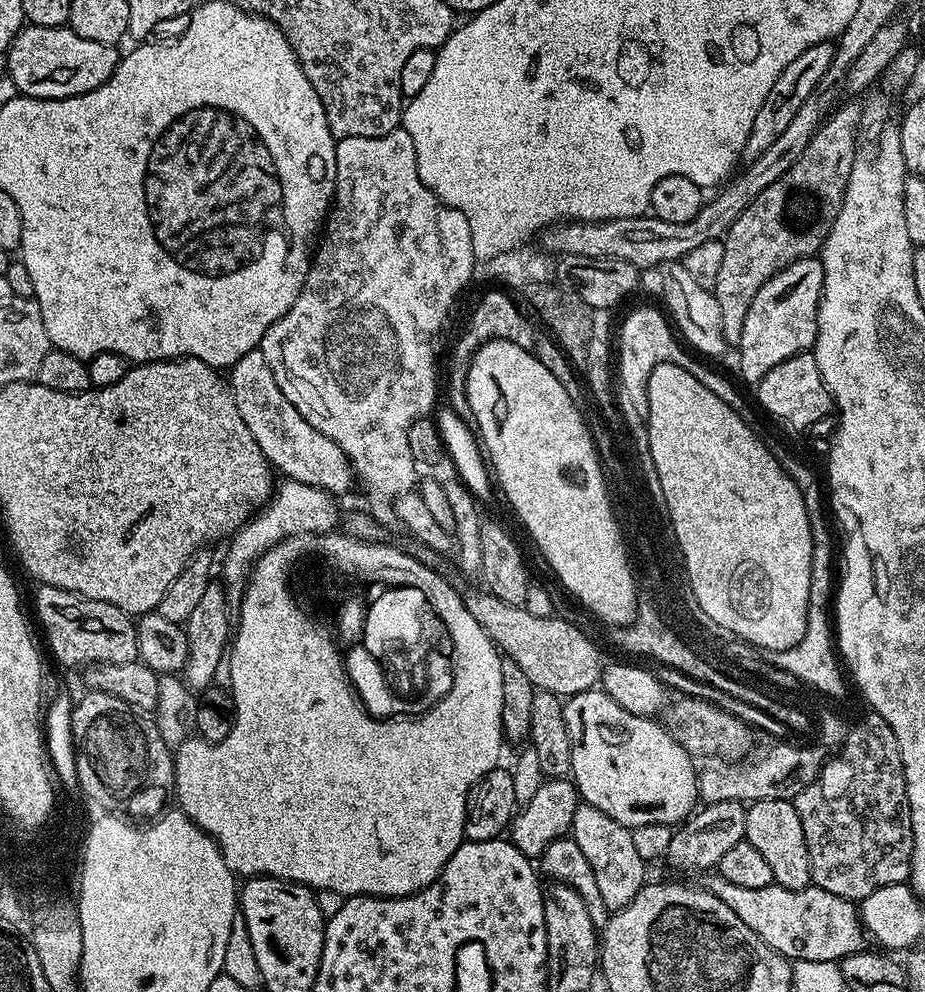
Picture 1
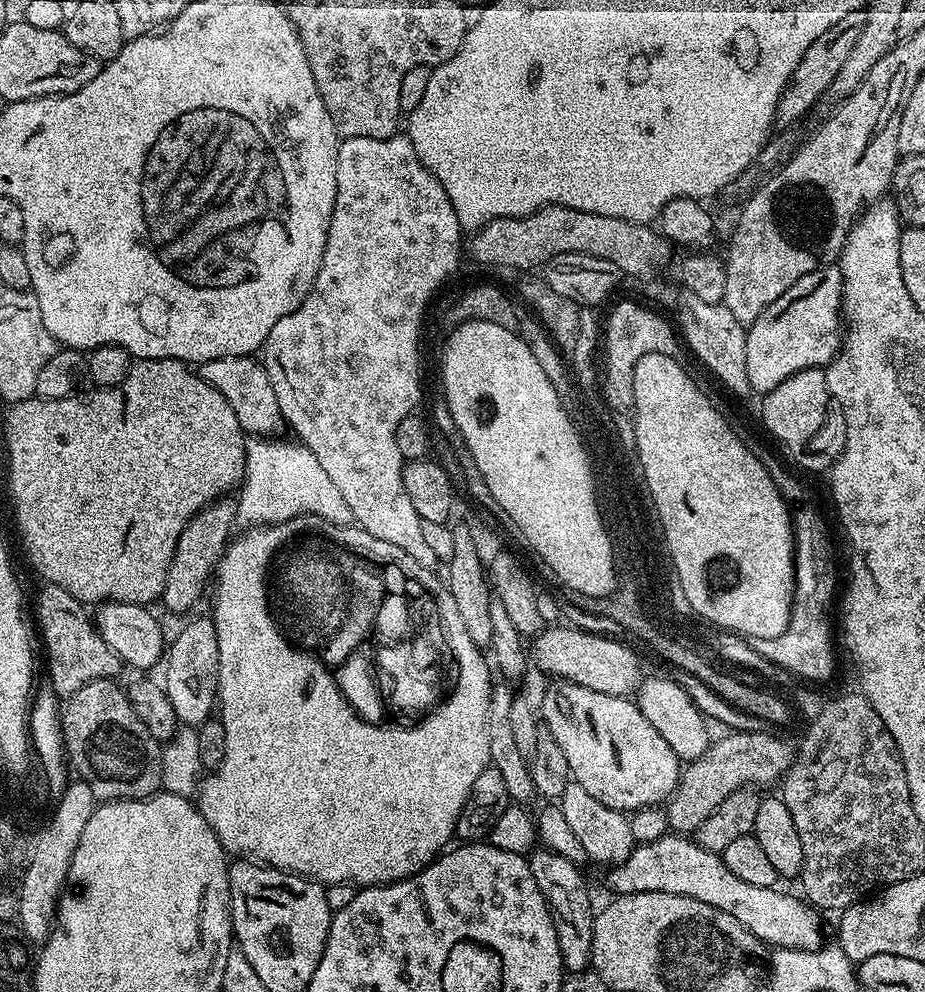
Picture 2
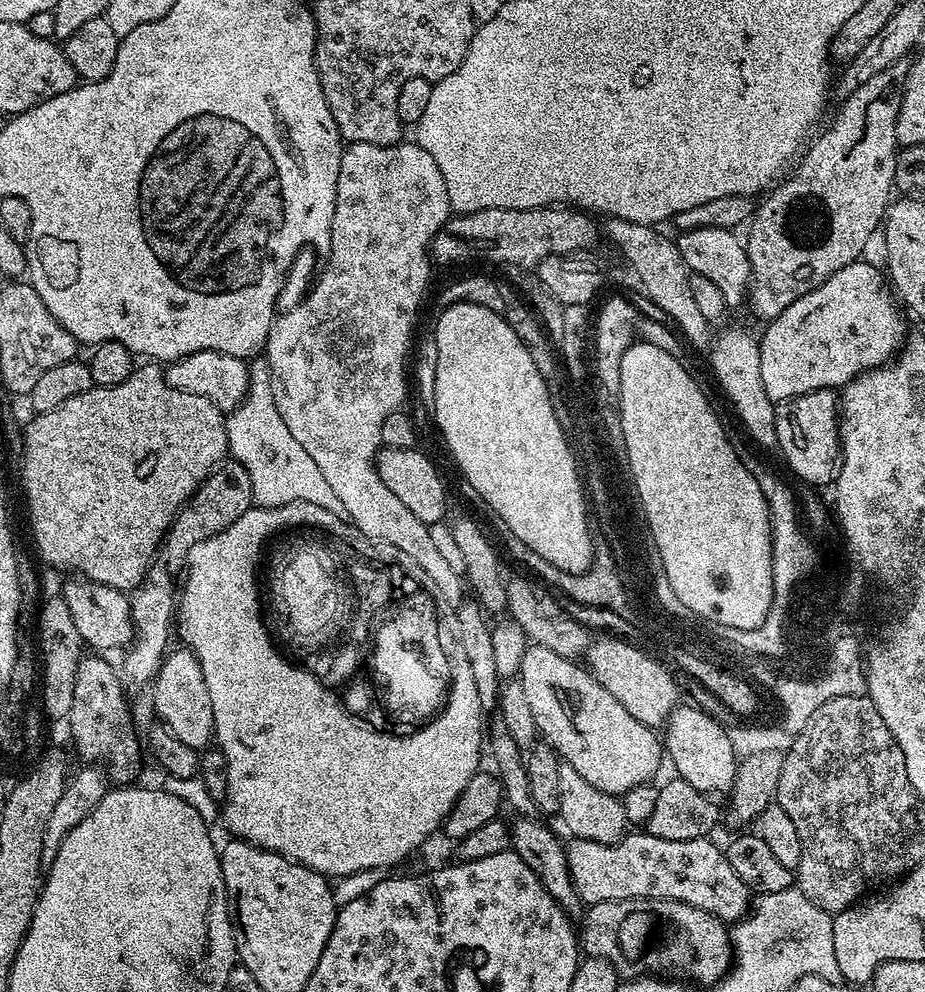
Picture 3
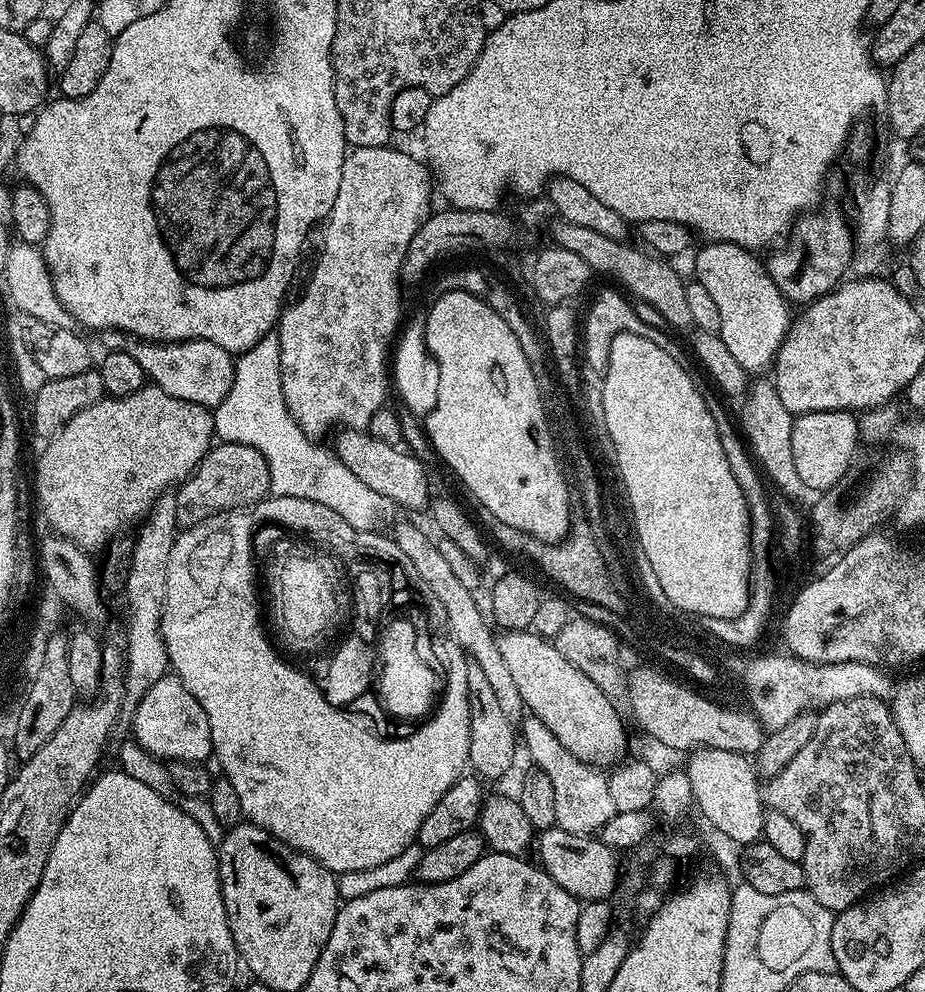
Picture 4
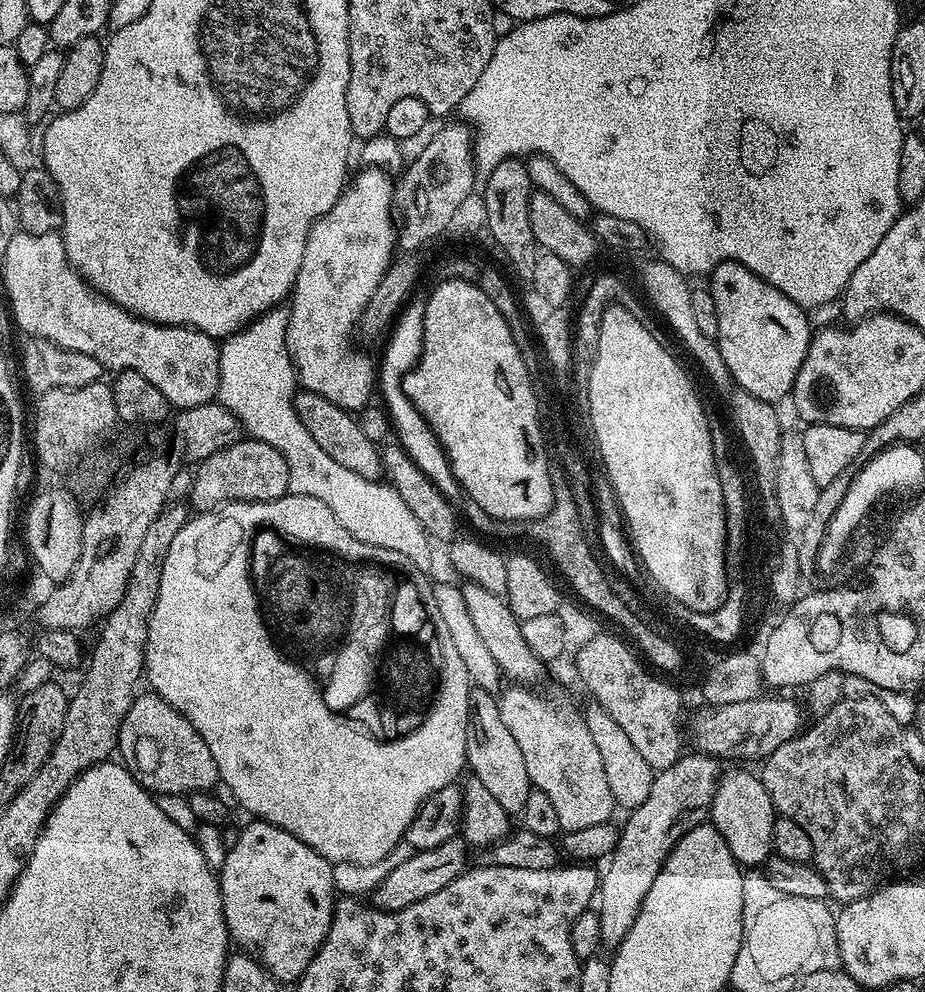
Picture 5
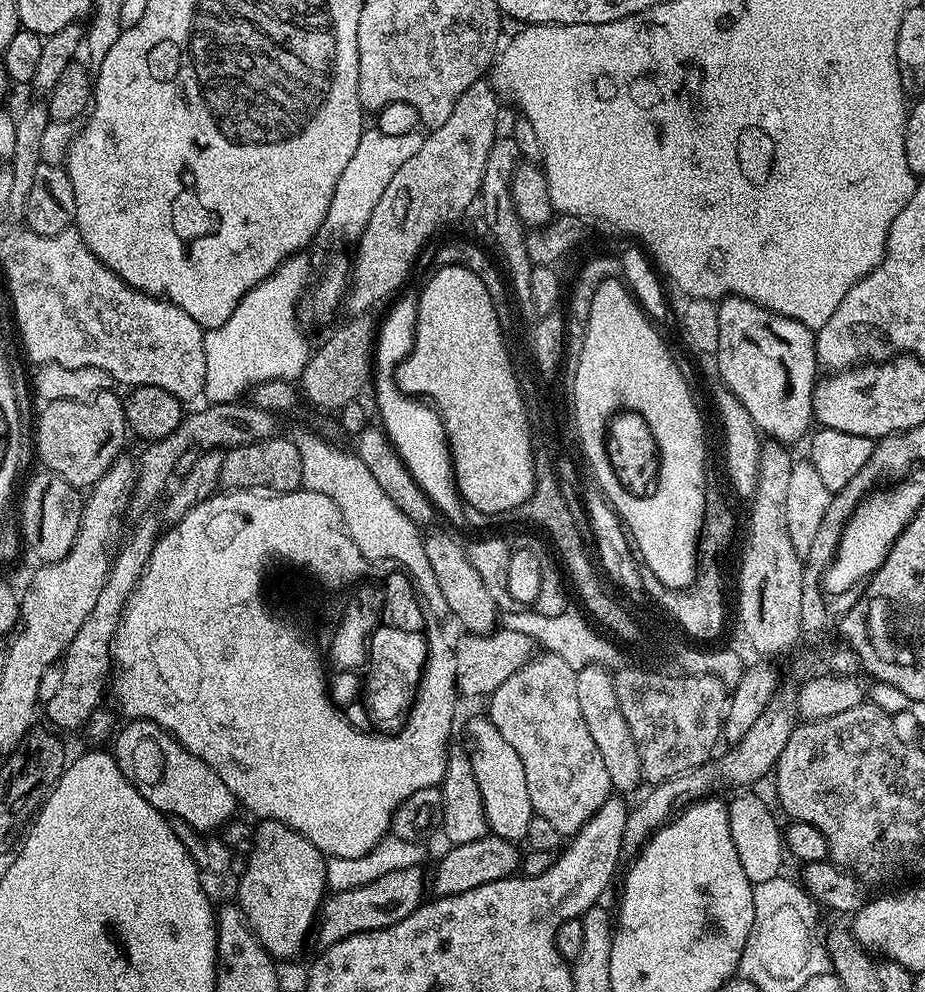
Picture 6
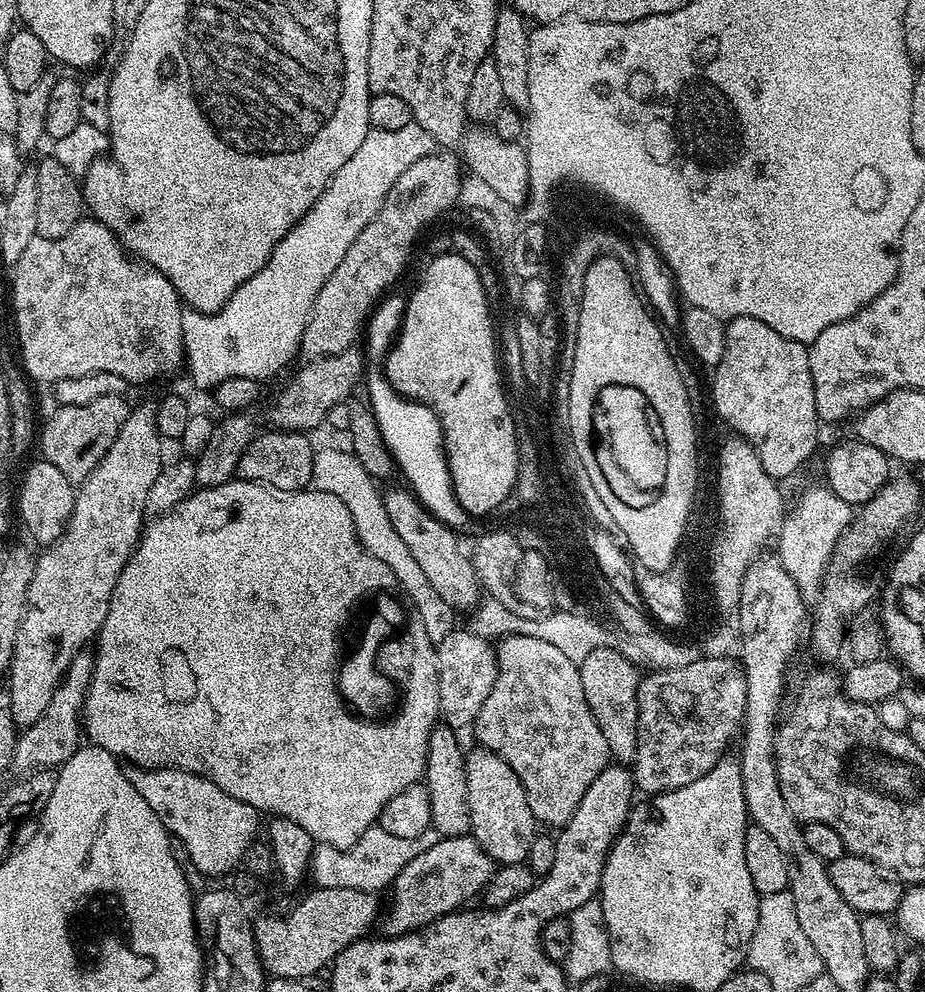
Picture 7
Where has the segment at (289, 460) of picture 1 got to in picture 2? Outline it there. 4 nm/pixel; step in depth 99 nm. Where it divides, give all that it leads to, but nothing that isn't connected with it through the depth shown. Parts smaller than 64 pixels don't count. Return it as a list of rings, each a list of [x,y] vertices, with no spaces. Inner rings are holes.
[[[252,356],[214,358],[199,365],[198,371],[203,380],[210,382],[210,386],[214,386],[214,390],[218,390],[218,394],[222,394],[222,398],[226,398],[226,402],[230,402],[230,410],[234,410],[245,433],[255,434],[260,438],[279,433],[276,431],[279,430],[280,424],[282,426],[285,423],[285,419],[280,413],[278,398],[274,398],[268,371],[259,359]]]

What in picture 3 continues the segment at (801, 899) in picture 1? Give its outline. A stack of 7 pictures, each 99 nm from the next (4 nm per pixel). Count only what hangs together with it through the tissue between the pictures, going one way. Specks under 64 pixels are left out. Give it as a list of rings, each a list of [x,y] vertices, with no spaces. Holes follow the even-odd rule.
[[[632,830],[621,836],[615,844],[603,844],[602,842],[590,842],[589,840],[577,840],[575,838],[569,839],[564,854],[566,862],[570,866],[570,878],[574,882],[574,890],[578,890],[581,901],[588,906],[603,900],[677,900],[678,902],[686,902],[690,906],[698,906],[698,910],[706,910],[725,922],[739,922],[750,911],[750,890],[746,886],[746,882],[742,882],[742,878],[738,878],[738,874],[734,874],[734,866],[730,866],[725,849],[721,845],[719,848],[712,841],[712,838],[694,838],[686,842],[670,842],[666,838],[654,838],[647,830]]]

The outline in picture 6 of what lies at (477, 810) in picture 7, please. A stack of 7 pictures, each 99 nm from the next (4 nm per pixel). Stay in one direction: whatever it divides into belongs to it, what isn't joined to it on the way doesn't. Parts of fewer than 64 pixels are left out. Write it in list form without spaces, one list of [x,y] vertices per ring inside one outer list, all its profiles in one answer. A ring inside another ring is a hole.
[[[484,714],[469,722],[466,747],[472,773],[482,794],[482,810],[486,814],[489,833],[513,842],[523,841],[534,813],[530,790],[526,790],[526,770],[522,770],[522,758],[518,758],[514,746],[498,734],[498,726],[494,726],[494,722]]]

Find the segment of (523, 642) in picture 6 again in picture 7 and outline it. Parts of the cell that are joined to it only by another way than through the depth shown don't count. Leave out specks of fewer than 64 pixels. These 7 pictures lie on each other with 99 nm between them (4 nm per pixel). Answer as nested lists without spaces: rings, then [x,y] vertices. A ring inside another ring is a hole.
[[[455,628],[437,644],[439,719],[450,728],[463,730],[482,710],[496,677],[496,652],[491,641],[467,628]]]

